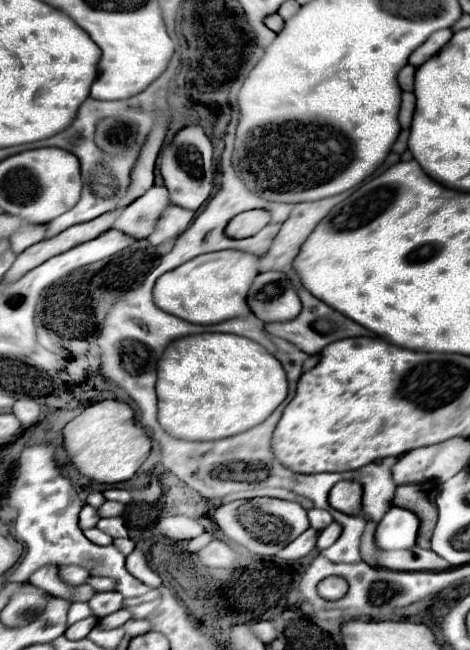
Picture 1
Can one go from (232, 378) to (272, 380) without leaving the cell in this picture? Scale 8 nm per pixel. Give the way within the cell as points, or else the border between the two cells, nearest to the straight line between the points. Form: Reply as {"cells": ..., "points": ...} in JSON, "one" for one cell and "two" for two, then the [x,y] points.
{"cells":"one","points":[[257,388]]}

